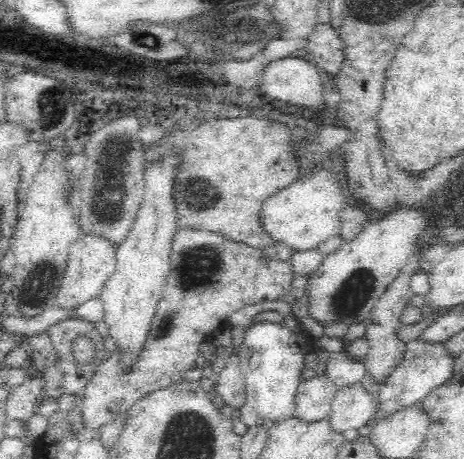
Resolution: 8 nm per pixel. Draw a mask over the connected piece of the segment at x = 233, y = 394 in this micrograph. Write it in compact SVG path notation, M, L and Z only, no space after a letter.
M232 354L226 360L225 368L215 377L218 396L227 410L241 409L245 400L245 383L239 368L239 359Z

